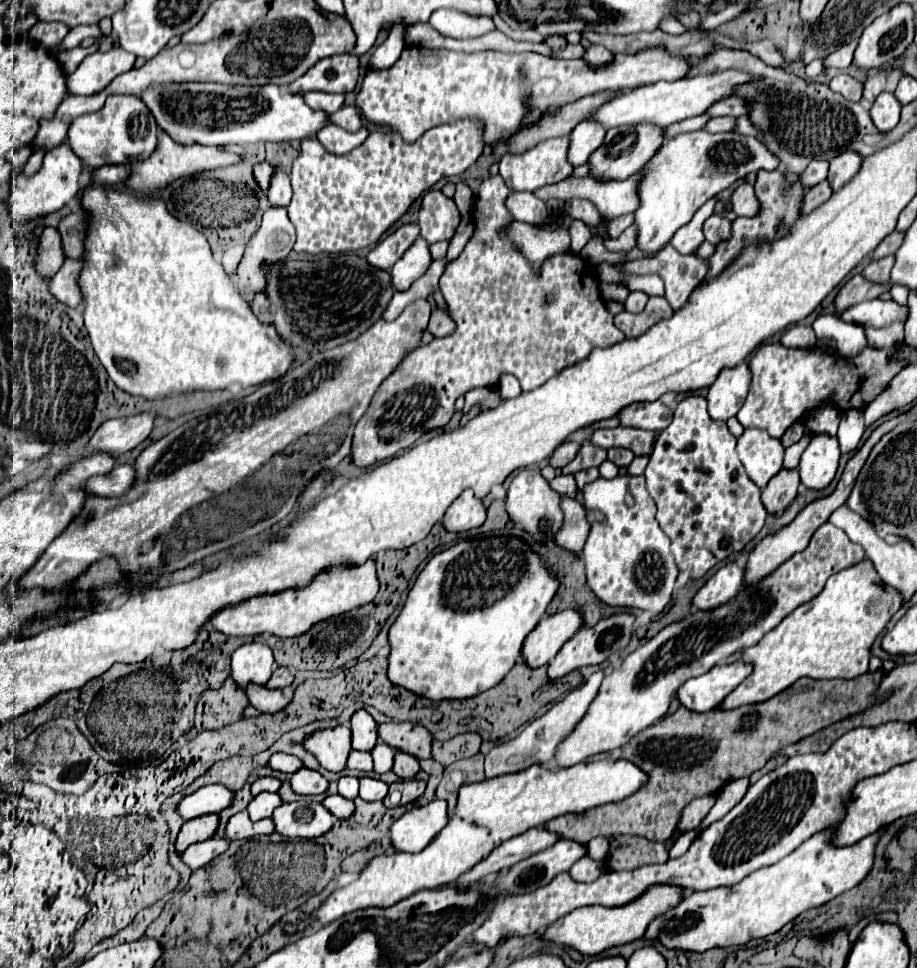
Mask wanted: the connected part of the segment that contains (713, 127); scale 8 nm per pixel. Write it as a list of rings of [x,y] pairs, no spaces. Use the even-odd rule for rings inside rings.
[[[713,117],[713,119],[705,125],[705,131],[709,131],[709,133],[735,131],[735,123],[737,123],[735,117]]]

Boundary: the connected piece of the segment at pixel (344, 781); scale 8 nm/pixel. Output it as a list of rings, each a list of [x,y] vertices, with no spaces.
[[[341,777],[339,779],[339,795],[345,799],[355,799],[359,791],[359,781],[355,777]]]

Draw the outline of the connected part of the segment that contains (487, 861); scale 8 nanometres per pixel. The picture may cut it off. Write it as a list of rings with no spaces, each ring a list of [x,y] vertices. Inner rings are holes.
[[[529,829],[527,833],[513,837],[511,841],[505,841],[503,845],[499,845],[499,849],[493,849],[483,861],[479,861],[479,865],[475,865],[475,869],[463,873],[463,877],[459,877],[459,881],[455,881],[453,885],[457,889],[467,889],[467,885],[477,885],[487,875],[507,869],[539,851],[551,847],[555,841],[559,841],[559,835],[555,835],[555,833],[549,833],[545,829]]]

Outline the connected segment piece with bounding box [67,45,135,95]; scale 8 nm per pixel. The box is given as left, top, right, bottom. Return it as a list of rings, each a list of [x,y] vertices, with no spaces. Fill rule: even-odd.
[[[113,45],[109,51],[97,51],[83,59],[75,73],[67,77],[67,91],[73,95],[95,95],[117,75],[131,71],[135,55]]]

